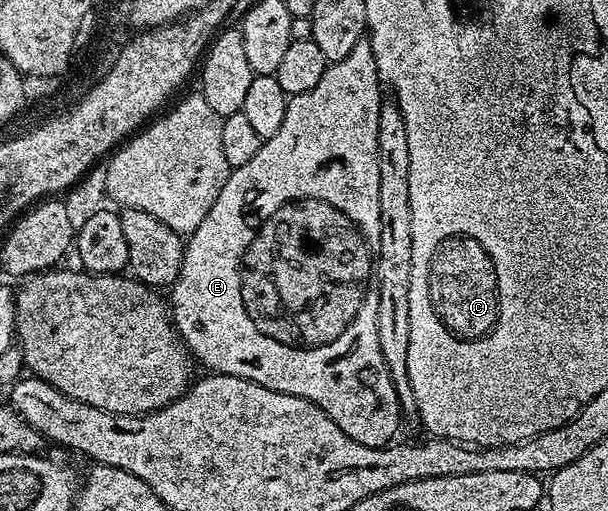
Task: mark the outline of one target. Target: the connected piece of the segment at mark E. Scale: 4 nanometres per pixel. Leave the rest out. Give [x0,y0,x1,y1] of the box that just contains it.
[167,36,399,446]

